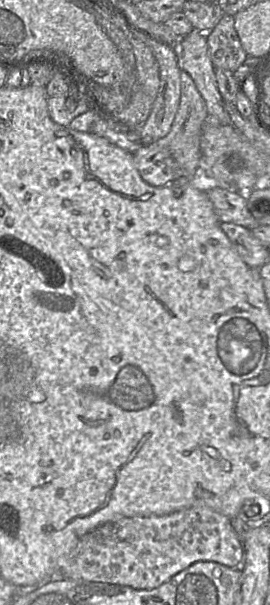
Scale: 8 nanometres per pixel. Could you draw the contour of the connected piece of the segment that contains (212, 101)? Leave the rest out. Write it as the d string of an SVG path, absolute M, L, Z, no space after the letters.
M193 29L172 47L181 70L191 76L205 99L209 117L217 118L222 125L232 125L224 99L217 87L216 68L209 56L206 33Z

